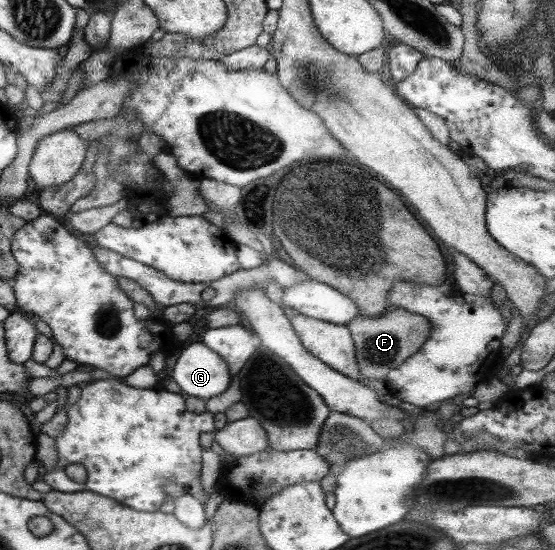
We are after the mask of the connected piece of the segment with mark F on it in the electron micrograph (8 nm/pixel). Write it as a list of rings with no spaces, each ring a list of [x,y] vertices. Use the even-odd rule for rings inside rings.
[[[390,309],[378,317],[354,316],[345,326],[354,344],[360,383],[368,387],[369,381],[385,380],[386,373],[396,369],[406,358],[416,353],[430,333],[430,322],[426,317],[402,309]]]

